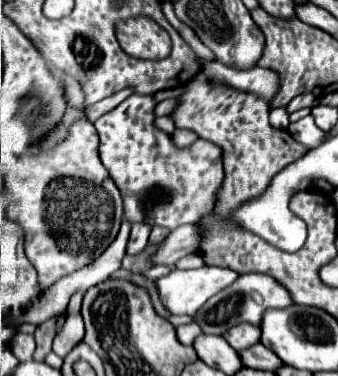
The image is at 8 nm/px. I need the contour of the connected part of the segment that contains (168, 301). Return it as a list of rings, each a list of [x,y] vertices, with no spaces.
[[[223,267],[201,269],[173,269],[169,275],[157,279],[163,305],[173,315],[195,315],[209,297],[217,295],[237,279],[237,273]]]

